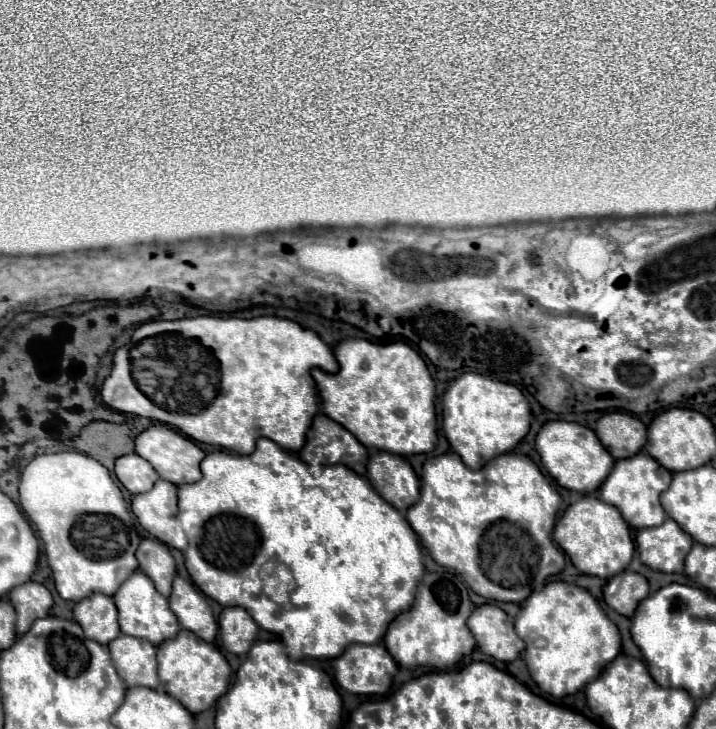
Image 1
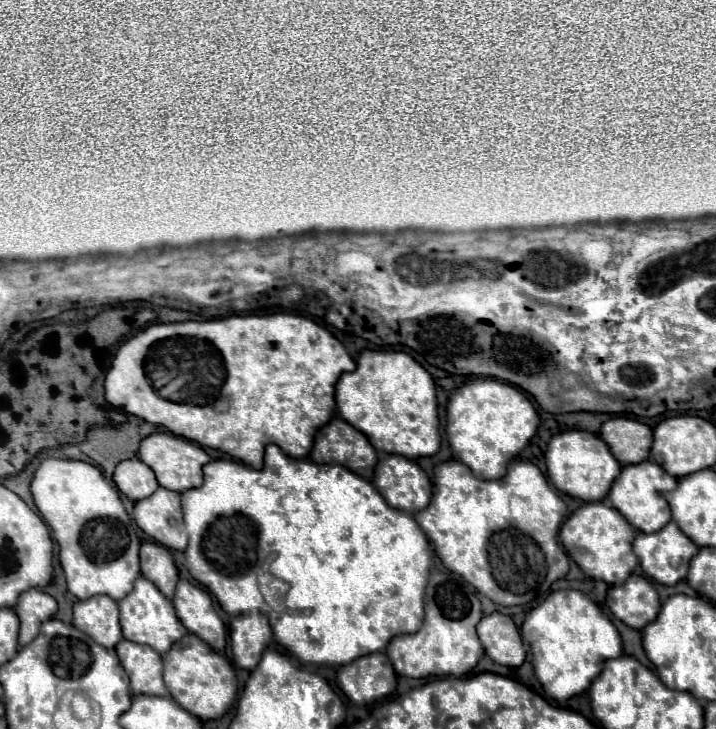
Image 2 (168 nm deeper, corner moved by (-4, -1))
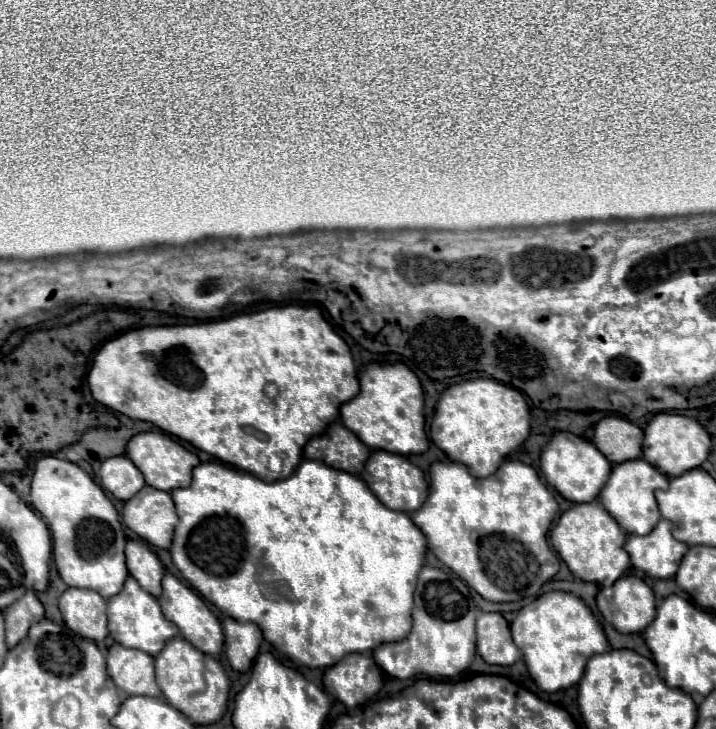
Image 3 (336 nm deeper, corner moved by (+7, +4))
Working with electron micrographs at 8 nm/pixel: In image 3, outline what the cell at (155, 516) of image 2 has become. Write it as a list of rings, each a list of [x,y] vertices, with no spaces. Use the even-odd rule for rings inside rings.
[[[144,486],[122,510],[124,524],[156,548],[168,550],[178,522],[174,502],[168,492]]]

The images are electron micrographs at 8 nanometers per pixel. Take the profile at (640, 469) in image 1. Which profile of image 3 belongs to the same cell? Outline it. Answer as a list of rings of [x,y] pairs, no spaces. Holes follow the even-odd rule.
[[[638,458],[638,460],[628,460],[622,464],[616,464],[612,468],[612,474],[610,474],[606,486],[602,488],[598,500],[608,510],[608,514],[620,524],[620,528],[624,528],[628,534],[642,536],[642,534],[652,532],[652,528],[660,520],[660,510],[658,510],[654,492],[664,490],[664,488],[668,488],[668,478],[662,472],[656,472],[656,468],[652,468],[646,460]]]

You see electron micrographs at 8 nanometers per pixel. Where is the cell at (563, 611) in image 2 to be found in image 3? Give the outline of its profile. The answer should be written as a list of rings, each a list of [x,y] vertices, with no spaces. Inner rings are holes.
[[[546,592],[518,610],[512,622],[512,638],[524,654],[530,676],[544,692],[558,692],[578,684],[588,658],[610,650],[600,622],[590,608],[570,592]]]

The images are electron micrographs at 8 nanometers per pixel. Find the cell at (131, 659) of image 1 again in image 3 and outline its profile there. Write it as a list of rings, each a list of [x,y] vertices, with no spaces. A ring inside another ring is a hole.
[[[112,644],[108,650],[108,674],[128,696],[162,696],[156,684],[154,658],[142,650]]]

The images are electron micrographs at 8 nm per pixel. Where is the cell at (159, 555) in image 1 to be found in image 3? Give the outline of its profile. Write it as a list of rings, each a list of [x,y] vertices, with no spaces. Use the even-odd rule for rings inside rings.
[[[128,540],[126,544],[126,566],[128,572],[138,580],[138,584],[150,592],[152,596],[162,594],[162,576],[164,576],[164,566],[158,560],[158,556],[148,548],[148,544],[140,540]]]

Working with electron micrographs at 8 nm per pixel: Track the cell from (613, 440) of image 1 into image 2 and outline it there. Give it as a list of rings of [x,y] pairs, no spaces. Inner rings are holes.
[[[615,417],[603,423],[599,435],[603,441],[607,441],[609,449],[621,465],[641,463],[649,457],[653,433],[645,423],[629,417]]]

